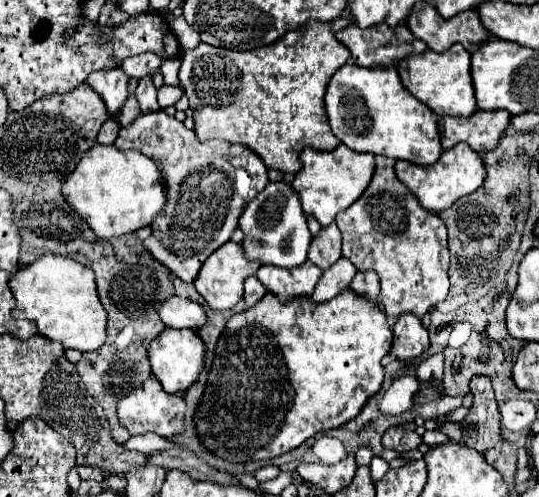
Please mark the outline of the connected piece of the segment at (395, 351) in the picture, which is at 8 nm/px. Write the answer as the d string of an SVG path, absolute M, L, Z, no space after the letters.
M401 314L393 326L393 348L391 354L403 362L411 362L429 346L427 328L421 318L413 318L411 314Z

